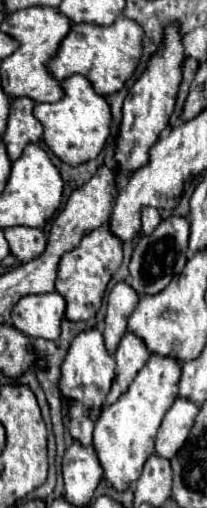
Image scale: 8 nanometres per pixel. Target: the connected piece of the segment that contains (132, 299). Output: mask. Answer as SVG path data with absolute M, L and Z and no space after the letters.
M118 281L108 295L108 313L104 327L104 341L110 355L116 351L122 335L126 333L128 317L132 315L136 305L138 305L138 293L126 281Z

